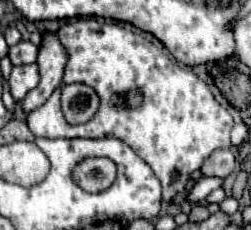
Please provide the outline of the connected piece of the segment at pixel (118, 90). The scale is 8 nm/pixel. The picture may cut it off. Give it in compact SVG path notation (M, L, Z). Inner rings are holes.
M99 17L79 18L58 29L58 39L62 41L68 61L64 67L62 85L66 83L84 83L96 89L102 105L92 121L86 125L70 127L66 125L66 119L60 111L60 89L56 89L50 99L32 111L28 115L28 127L36 137L116 137L126 141L154 171L158 181L162 183L162 199L166 203L172 203L174 197L186 189L186 183L190 181L190 175L202 167L202 163L212 155L216 149L228 149L230 147L230 131L234 127L232 115L216 103L214 95L210 93L208 85L200 81L192 69L182 65L174 59L173 55L151 33L146 32L146 37L132 31L130 23L104 19ZM138 91L144 95L144 103L138 109L128 107L126 93ZM180 171L180 179L172 181L170 173Z

